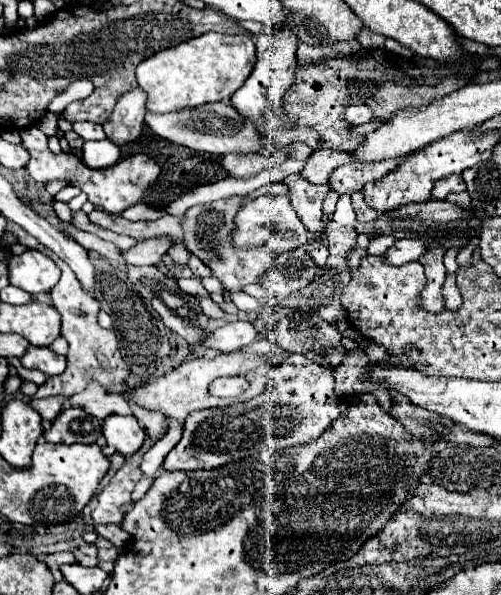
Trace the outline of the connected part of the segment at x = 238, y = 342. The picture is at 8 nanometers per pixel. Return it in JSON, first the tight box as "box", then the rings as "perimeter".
{"box":[199,322,257,354],"perimeter":[[[229,322],[217,330],[213,330],[207,338],[199,342],[201,348],[211,350],[215,354],[231,354],[249,344],[257,338],[257,330],[249,322]]]}

